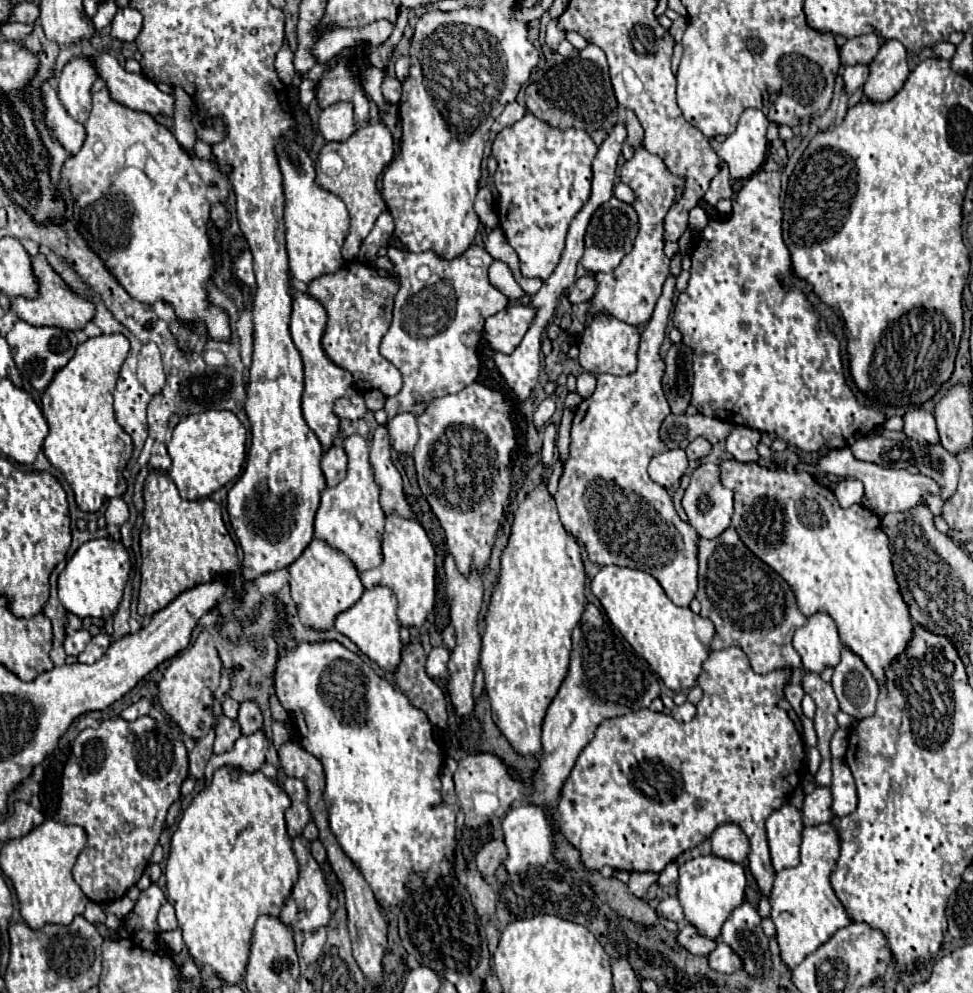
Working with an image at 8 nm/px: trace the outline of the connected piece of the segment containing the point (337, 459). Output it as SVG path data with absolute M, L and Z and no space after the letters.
M333 445L321 459L321 469L325 473L327 485L337 485L347 475L347 453L343 445Z

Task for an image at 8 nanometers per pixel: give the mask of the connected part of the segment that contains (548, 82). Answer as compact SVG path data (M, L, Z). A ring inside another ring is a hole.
M587 45L577 57L551 67L539 81L525 87L525 105L541 121L557 129L611 129L619 123L619 103L609 81L605 53L597 45Z

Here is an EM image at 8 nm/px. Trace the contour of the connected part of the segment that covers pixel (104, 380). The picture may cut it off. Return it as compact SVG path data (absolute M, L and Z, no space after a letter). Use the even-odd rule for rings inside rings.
M121 333L87 339L55 375L41 399L41 411L49 425L43 451L71 483L79 509L89 513L97 513L105 501L123 495L127 489L121 473L131 457L133 441L129 435L125 441L123 427L113 425L113 389L127 353L129 341Z

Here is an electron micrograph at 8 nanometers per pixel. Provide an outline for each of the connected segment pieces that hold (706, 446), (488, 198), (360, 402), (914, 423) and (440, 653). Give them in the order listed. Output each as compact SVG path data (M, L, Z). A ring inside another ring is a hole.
M697 437L695 441L691 441L691 443L687 445L687 449L685 449L689 461L701 459L701 457L705 457L709 451L711 451L711 443L709 443L707 439L703 439L703 437Z
M487 187L479 189L479 193L477 193L475 211L477 211L477 215L479 215L479 219L481 219L483 225L487 225L491 229L497 227L497 215L493 213L493 196Z
M355 395L355 397L347 397L347 399L339 399L335 403L335 413L341 417L341 419L361 419L365 415L367 407L365 407L365 399L361 395Z
M915 409L905 417L905 433L915 439L919 445L935 445L939 443L939 433L935 427L935 417L927 409Z
M435 647L427 657L427 675L431 679L447 679L447 661L449 661L449 649L447 647Z

